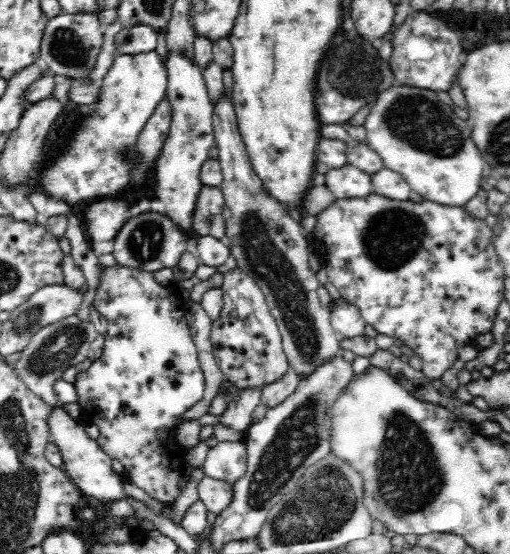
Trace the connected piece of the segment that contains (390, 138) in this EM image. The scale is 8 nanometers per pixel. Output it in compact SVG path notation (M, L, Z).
M408 85L394 86L379 92L363 125L366 130L364 143L378 154L384 167L399 172L411 190L421 194L424 199L464 206L480 190L484 164L476 145L470 141L470 122L458 117L448 104L436 97L436 92Z

